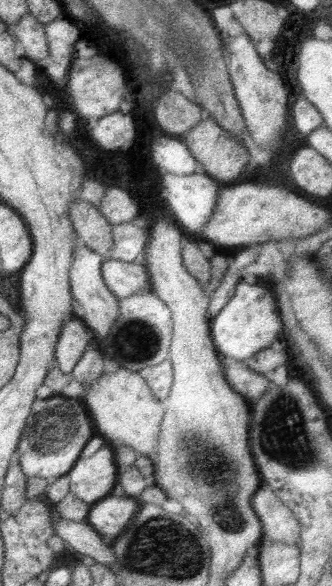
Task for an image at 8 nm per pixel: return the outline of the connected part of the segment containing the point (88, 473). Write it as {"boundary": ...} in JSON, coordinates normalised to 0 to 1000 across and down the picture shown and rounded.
{"boundary":[[[316,756],[268,783],[238,780],[226,797],[202,807],[208,838],[238,855],[250,855],[256,862],[274,865],[292,855],[304,855],[340,841],[346,811],[358,811],[358,804],[352,804],[340,763]]]}

